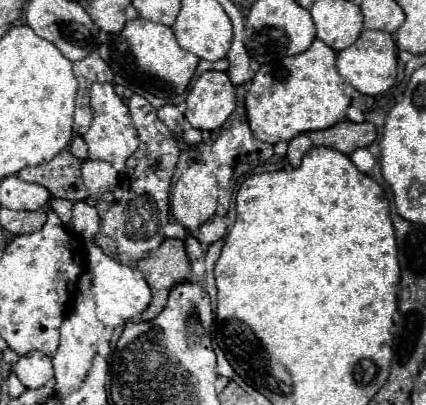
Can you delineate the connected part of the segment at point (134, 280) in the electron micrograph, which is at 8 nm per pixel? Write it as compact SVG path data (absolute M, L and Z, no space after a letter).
M89 246L89 264L93 270L93 290L95 290L95 304L97 304L97 316L107 328L115 328L119 324L125 324L131 318L137 318L149 304L151 294L145 278L131 270L129 266L119 264L117 260L103 254L101 248Z

